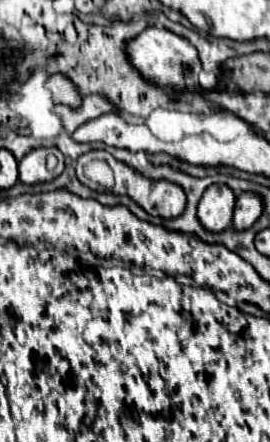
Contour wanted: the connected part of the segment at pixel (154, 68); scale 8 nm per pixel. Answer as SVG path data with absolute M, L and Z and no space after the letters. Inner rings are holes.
M152 25L152 27L146 27L136 39L128 41L126 53L130 57L130 63L140 71L140 75L146 81L152 81L176 91L184 91L184 89L194 93L202 91L198 81L202 73L202 63L198 59L198 51L188 43L188 39Z

